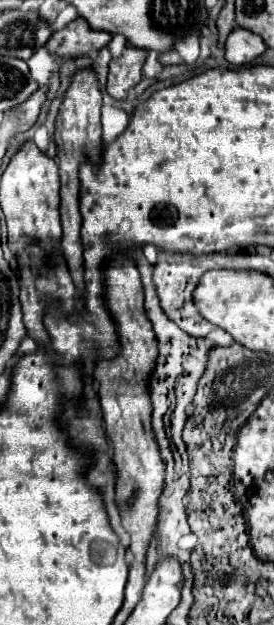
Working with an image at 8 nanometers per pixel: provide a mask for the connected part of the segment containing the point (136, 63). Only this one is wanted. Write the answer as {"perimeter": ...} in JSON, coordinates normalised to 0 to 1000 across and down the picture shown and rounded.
{"perimeter":[[[464,74],[434,96],[405,96],[391,122],[391,150],[412,160],[464,160],[471,144],[515,128],[515,109],[536,93],[536,80]]]}

